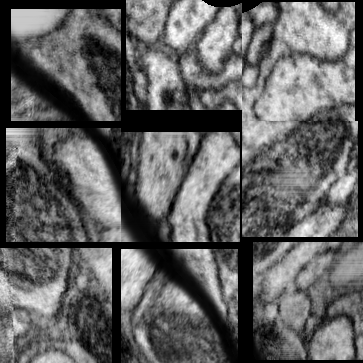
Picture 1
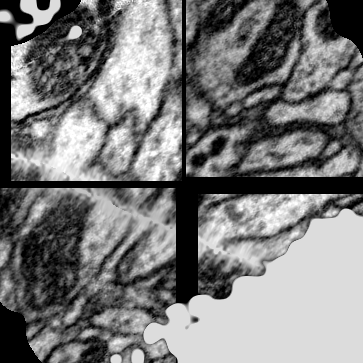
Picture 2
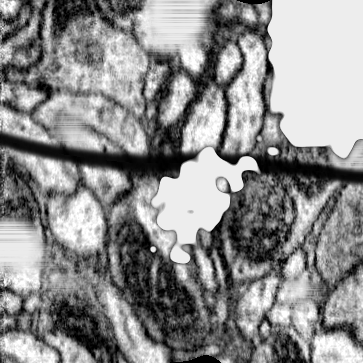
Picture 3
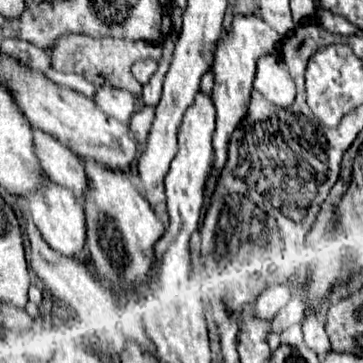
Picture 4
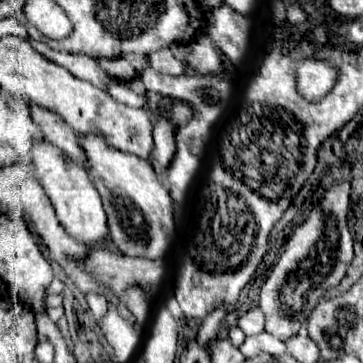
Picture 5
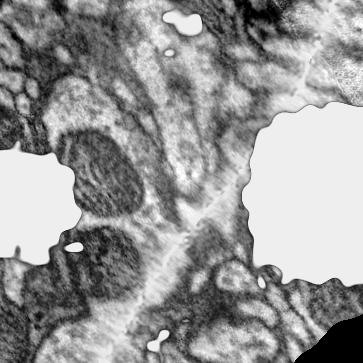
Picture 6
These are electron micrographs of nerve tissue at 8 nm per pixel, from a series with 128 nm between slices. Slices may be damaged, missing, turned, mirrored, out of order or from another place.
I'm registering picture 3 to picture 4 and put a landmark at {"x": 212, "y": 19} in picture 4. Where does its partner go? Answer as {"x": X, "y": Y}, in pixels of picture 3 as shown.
{"x": 219, "y": 35}

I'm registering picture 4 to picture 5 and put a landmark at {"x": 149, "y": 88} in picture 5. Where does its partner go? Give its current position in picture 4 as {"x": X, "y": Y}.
{"x": 125, "y": 86}

